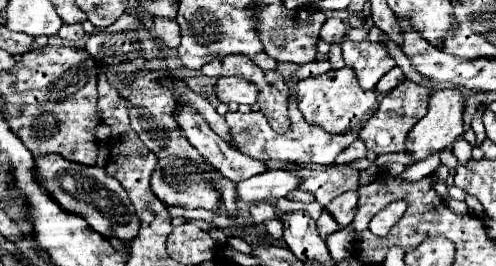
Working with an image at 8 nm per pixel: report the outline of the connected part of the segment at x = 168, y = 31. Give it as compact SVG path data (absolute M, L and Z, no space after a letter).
M156 17L154 19L154 31L158 35L158 39L168 45L170 49L176 49L180 45L180 29L176 19L164 19L164 17Z

